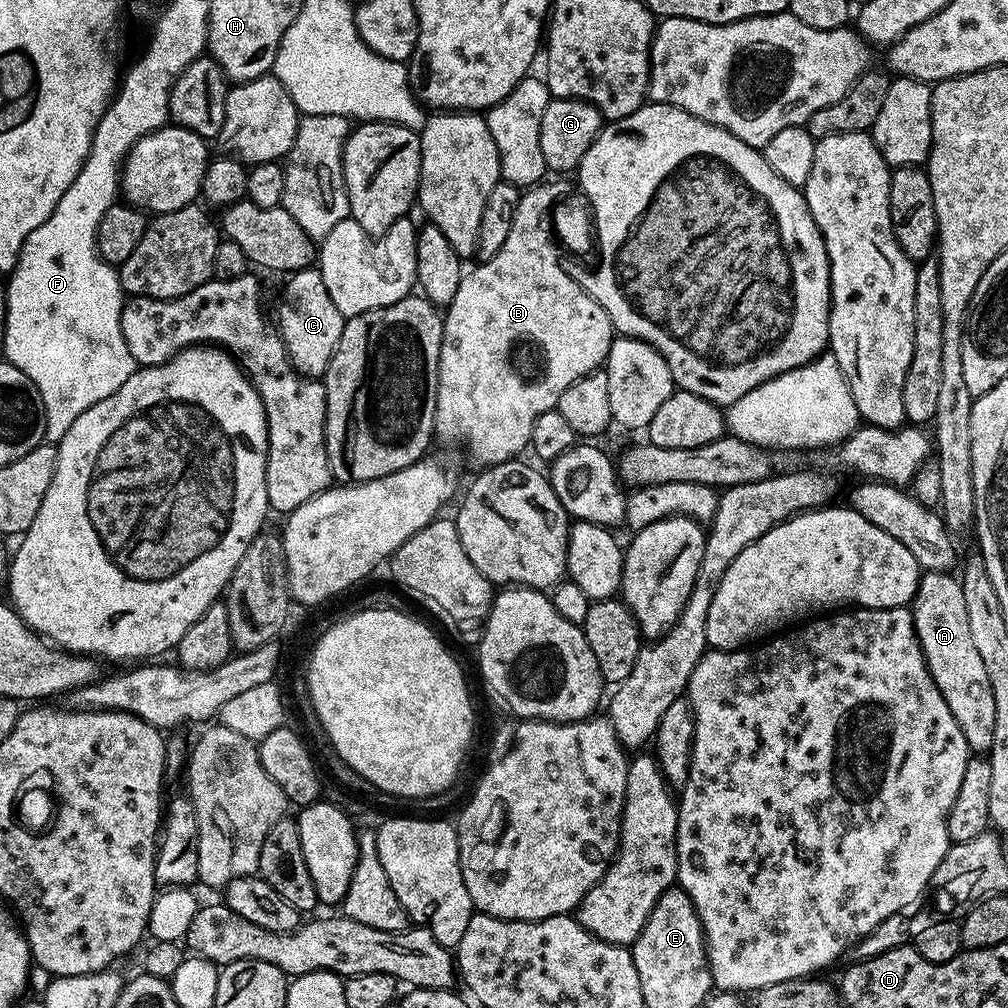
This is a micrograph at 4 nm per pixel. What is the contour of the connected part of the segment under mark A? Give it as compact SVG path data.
M925 571L918 582L910 611L926 666L942 698L946 698L946 706L950 706L950 714L954 714L962 738L966 738L969 753L984 754L994 742L994 690L990 690L986 665L970 634L966 594L962 594L959 579L952 575L951 571Z

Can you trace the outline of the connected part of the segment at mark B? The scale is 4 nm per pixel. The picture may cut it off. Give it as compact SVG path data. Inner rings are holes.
M540 186L535 190L525 191L521 195L518 202L518 210L514 210L514 222L510 225L510 236L506 238L506 242L502 242L502 250L498 250L498 254L494 254L489 260L477 263L478 266L473 272L465 271L463 273L460 285L458 286L458 294L454 294L454 298L446 305L446 311L442 316L444 333L442 334L440 361L438 362L436 430L434 436L437 441L445 440L448 444L464 444L469 458L476 464L495 466L519 457L521 455L520 451L523 448L525 451L529 447L530 430L537 418L543 412L553 411L558 398L562 398L563 391L568 390L574 382L582 379L582 377L597 371L607 361L610 353L613 351L612 336L614 337L614 329L612 319L608 317L606 310L602 310L602 306L598 306L596 299L588 293L587 287L578 286L558 266L558 245L552 231L550 210L559 202L561 193L559 191L555 192L552 188L544 187Z

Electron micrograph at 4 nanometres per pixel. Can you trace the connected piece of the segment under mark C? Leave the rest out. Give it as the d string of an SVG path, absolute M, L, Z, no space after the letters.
M319 267L300 268L291 273L287 280L288 285L280 296L280 339L284 341L295 370L302 374L322 374L327 371L341 340L346 319L326 292Z

